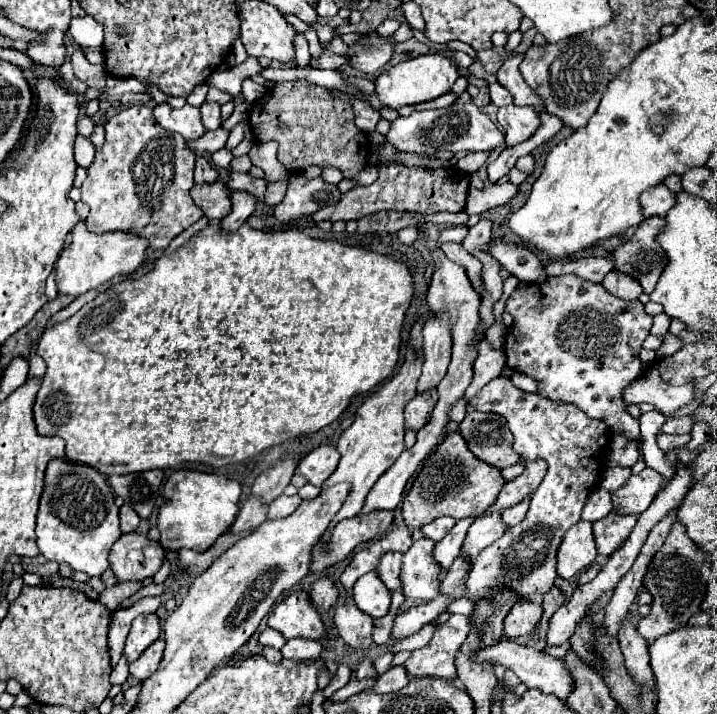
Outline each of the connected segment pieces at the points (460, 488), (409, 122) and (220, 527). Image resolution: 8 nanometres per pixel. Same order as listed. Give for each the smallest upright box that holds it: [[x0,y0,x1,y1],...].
[[402,432,506,528],[386,102,506,154],[158,470,242,552]]

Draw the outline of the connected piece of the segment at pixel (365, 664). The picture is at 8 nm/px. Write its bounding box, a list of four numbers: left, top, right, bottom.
[356,659,378,680]

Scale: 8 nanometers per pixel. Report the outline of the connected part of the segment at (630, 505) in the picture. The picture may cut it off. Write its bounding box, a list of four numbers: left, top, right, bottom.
[612,466,664,514]

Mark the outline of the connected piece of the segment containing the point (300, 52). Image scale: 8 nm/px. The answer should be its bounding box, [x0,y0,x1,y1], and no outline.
[294,34,310,68]

